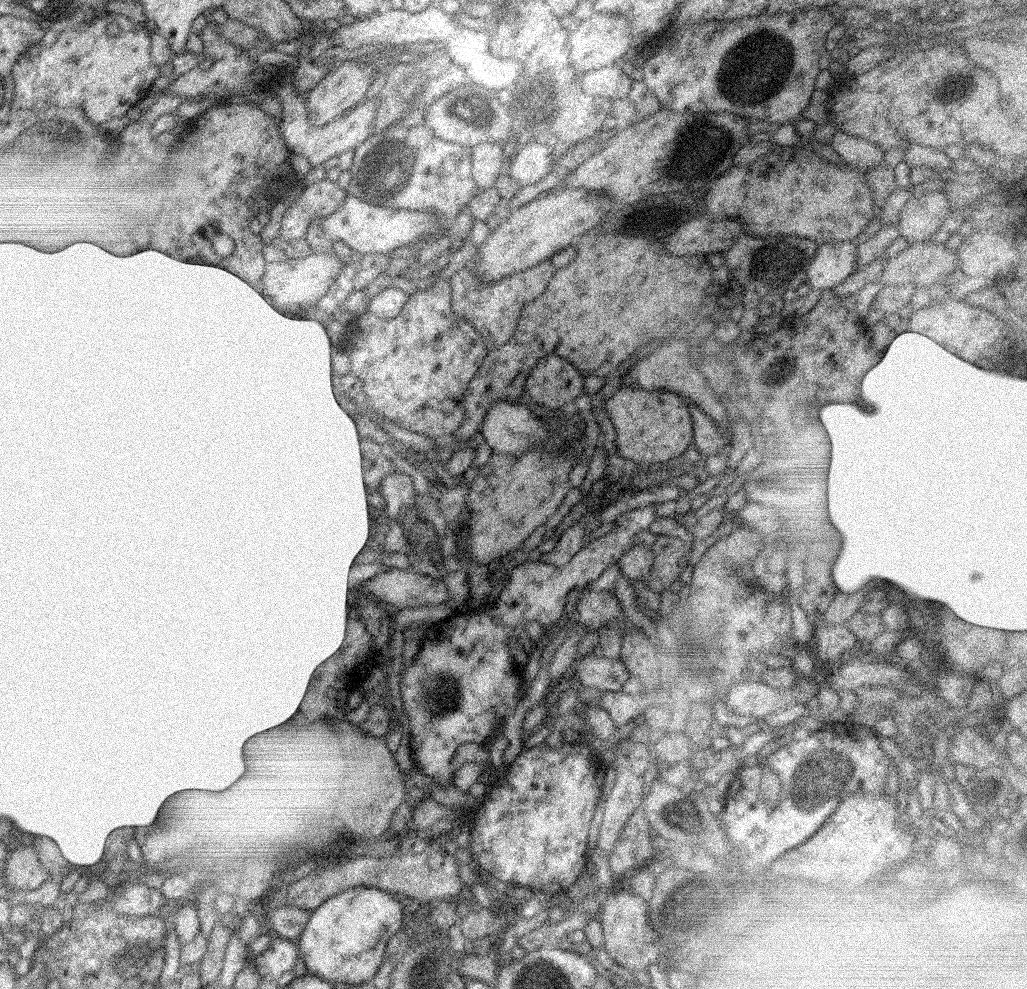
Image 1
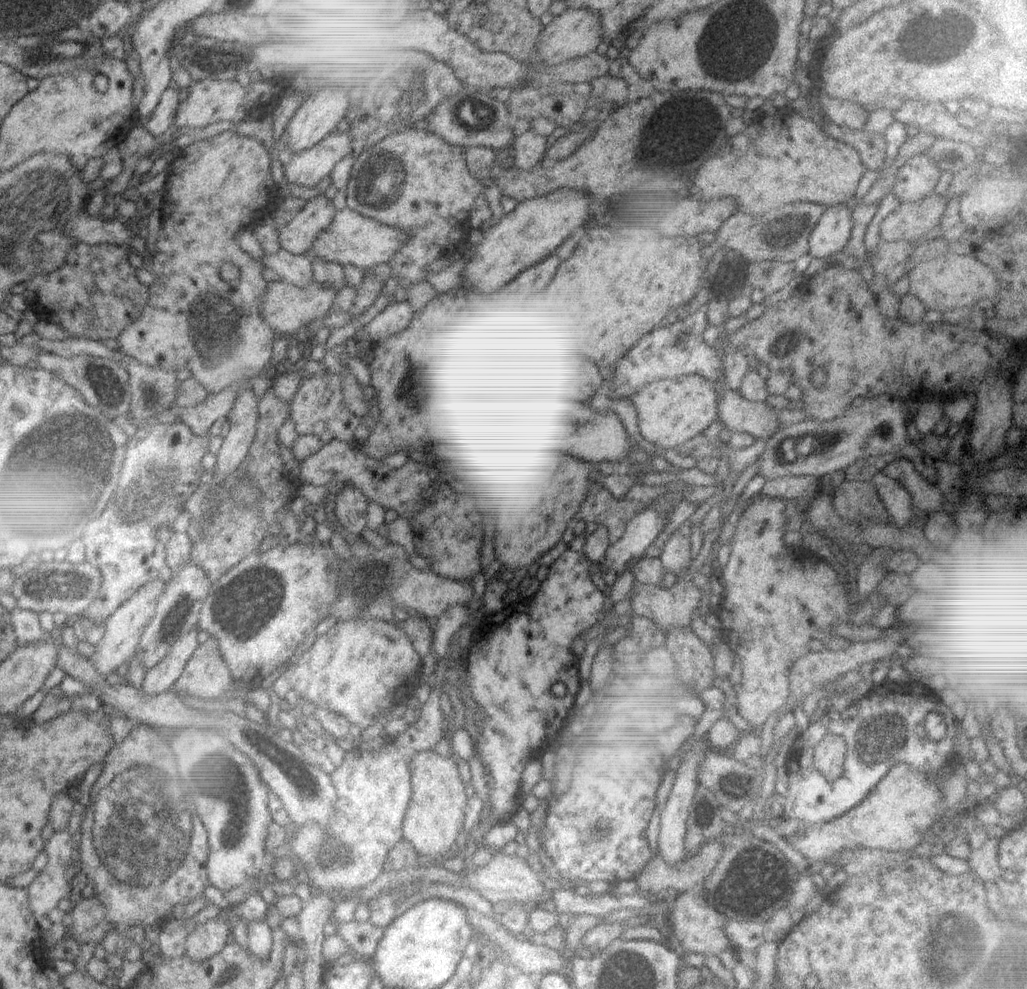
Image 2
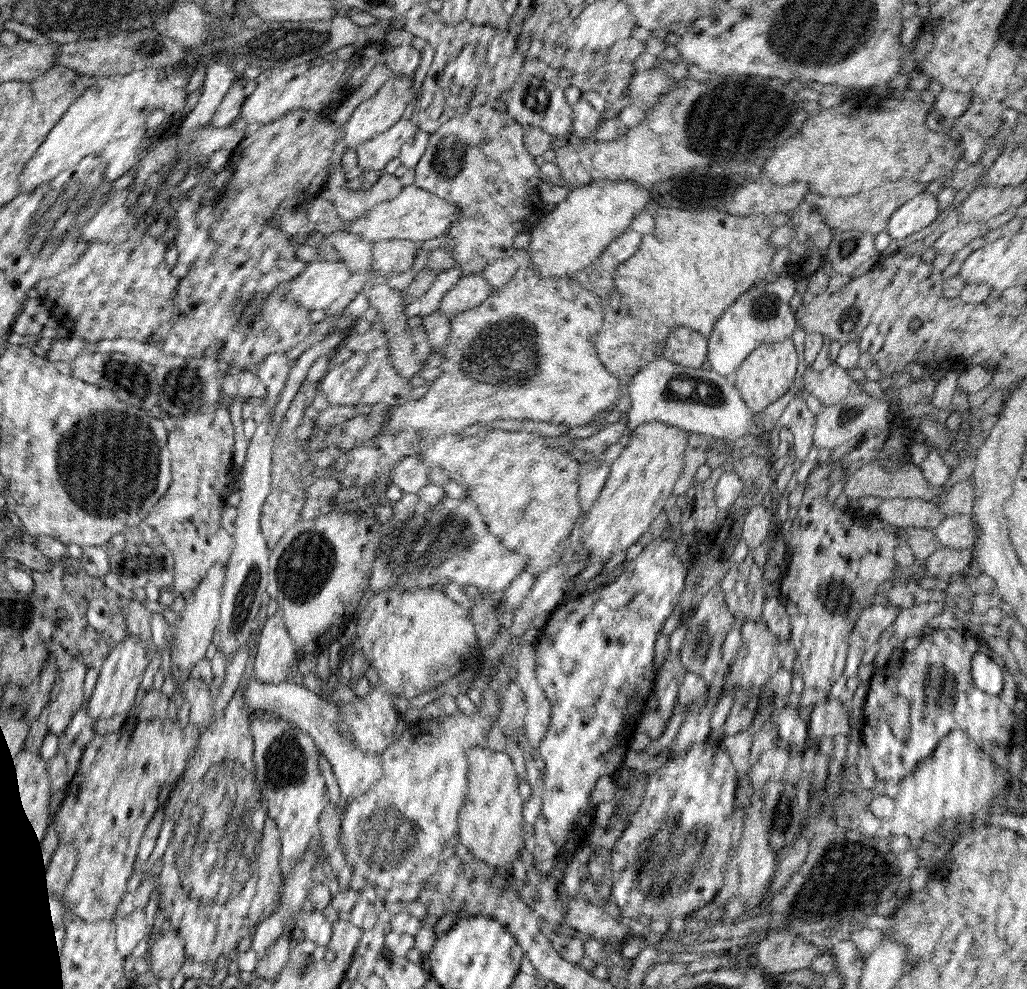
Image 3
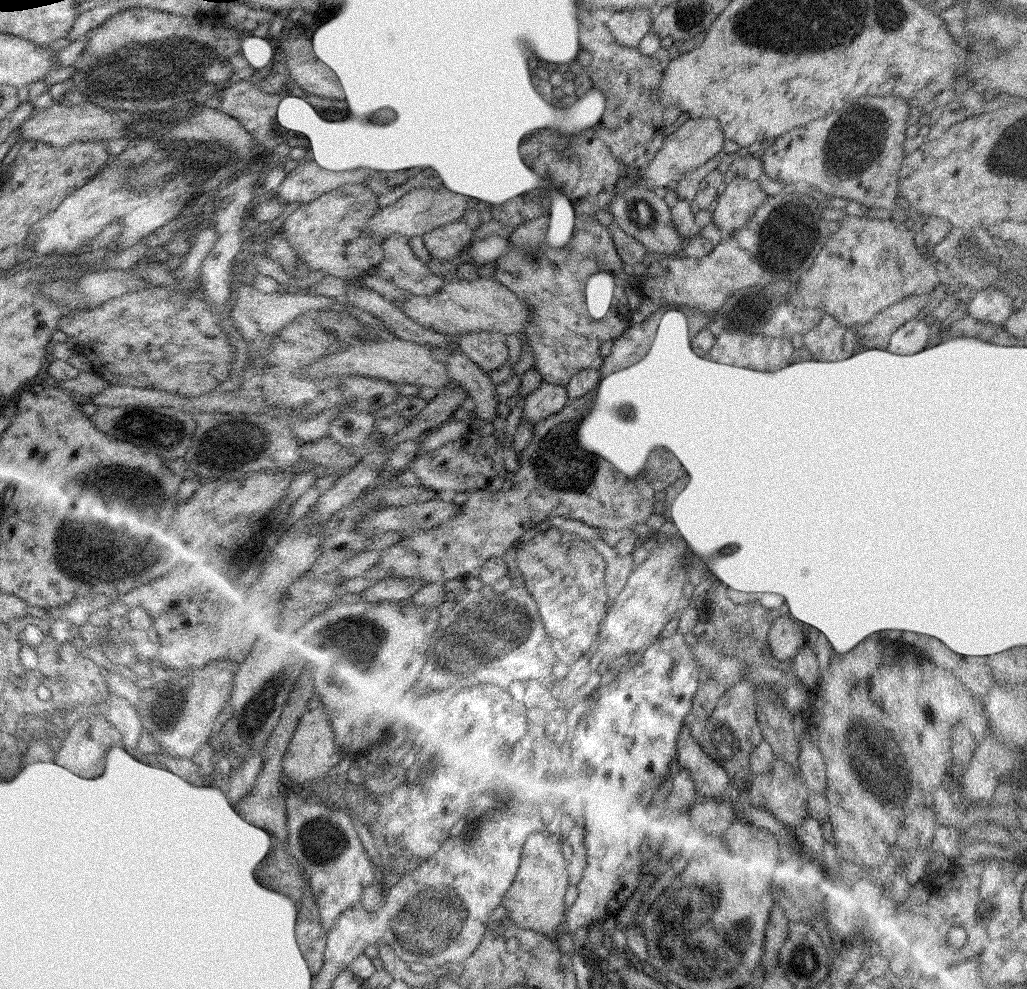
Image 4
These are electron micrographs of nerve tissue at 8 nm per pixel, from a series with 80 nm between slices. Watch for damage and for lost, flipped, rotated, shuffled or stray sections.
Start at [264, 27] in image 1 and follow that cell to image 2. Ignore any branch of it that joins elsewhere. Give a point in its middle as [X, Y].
[252, 32]

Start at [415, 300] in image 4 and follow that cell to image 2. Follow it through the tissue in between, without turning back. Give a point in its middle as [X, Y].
[352, 239]

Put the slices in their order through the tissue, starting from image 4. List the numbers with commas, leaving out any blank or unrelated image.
4, 3, 2, 1

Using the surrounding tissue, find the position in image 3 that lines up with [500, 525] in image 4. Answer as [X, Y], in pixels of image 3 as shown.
[419, 433]

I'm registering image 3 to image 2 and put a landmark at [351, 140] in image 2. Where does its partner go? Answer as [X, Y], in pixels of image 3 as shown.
[423, 118]

